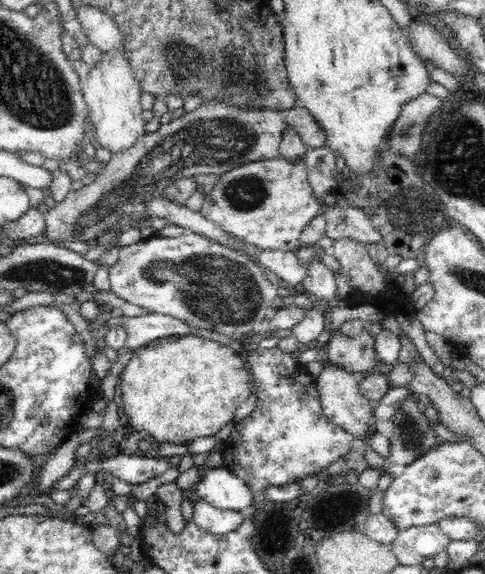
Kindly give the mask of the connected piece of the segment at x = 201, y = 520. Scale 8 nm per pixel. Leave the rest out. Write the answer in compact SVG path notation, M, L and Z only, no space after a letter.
M197 500L193 505L192 520L203 531L216 536L235 531L244 520L244 516L245 513L240 511L220 510L203 500Z

